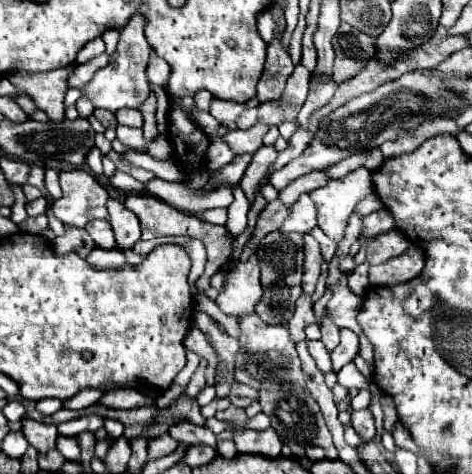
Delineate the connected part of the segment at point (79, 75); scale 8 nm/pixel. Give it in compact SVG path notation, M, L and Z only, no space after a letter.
M108 54L96 56L94 60L90 60L86 64L74 64L72 72L68 76L68 88L84 88L90 82L90 78L94 76L94 72L106 64L108 64Z

